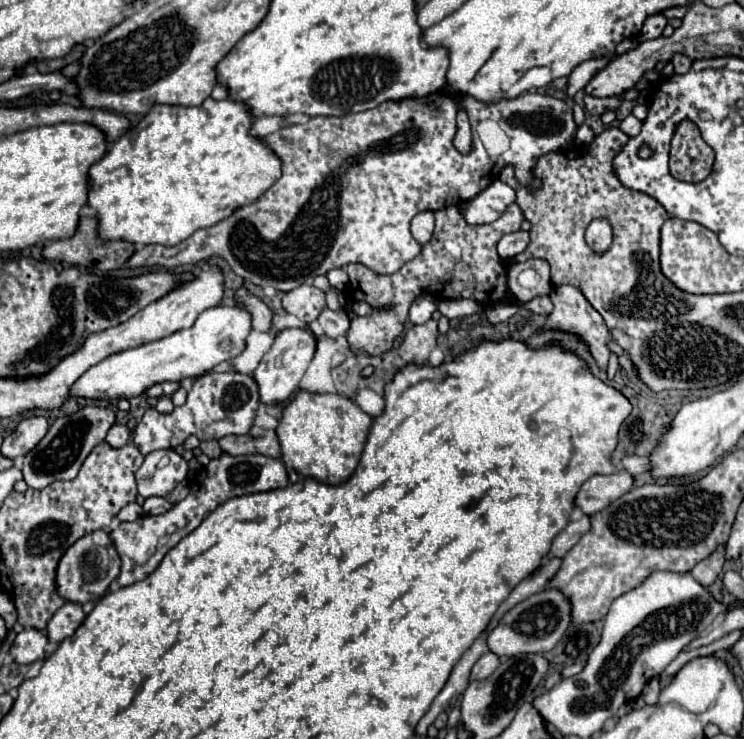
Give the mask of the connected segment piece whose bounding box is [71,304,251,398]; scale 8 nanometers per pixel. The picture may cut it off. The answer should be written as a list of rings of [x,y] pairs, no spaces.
[[[213,306],[199,314],[195,324],[187,330],[179,330],[167,338],[113,354],[103,362],[89,368],[77,384],[71,388],[71,396],[83,398],[133,398],[157,382],[181,382],[183,378],[195,378],[217,364],[235,358],[245,350],[245,340],[251,332],[251,314],[243,306]]]

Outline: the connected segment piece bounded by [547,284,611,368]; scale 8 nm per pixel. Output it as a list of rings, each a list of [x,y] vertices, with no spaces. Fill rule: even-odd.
[[[563,284],[563,286],[555,286],[551,288],[551,300],[553,300],[553,312],[549,314],[547,326],[549,328],[559,328],[559,330],[571,330],[577,332],[591,348],[591,354],[595,356],[597,364],[601,368],[607,368],[607,360],[609,360],[609,342],[611,342],[611,334],[609,328],[603,320],[603,316],[591,306],[591,302],[583,296],[583,292],[577,286],[571,284]]]

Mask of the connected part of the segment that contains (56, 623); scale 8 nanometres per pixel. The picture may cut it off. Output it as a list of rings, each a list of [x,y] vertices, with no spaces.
[[[65,602],[47,624],[49,642],[63,642],[65,638],[73,636],[75,630],[83,624],[83,620],[85,620],[83,606],[75,602]]]

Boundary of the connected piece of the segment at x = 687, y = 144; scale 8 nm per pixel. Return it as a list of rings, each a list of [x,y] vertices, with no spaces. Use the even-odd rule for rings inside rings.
[[[683,120],[673,136],[671,142],[671,160],[669,160],[669,170],[671,176],[683,182],[703,182],[711,168],[713,168],[715,154],[713,150],[703,142],[699,128]]]

